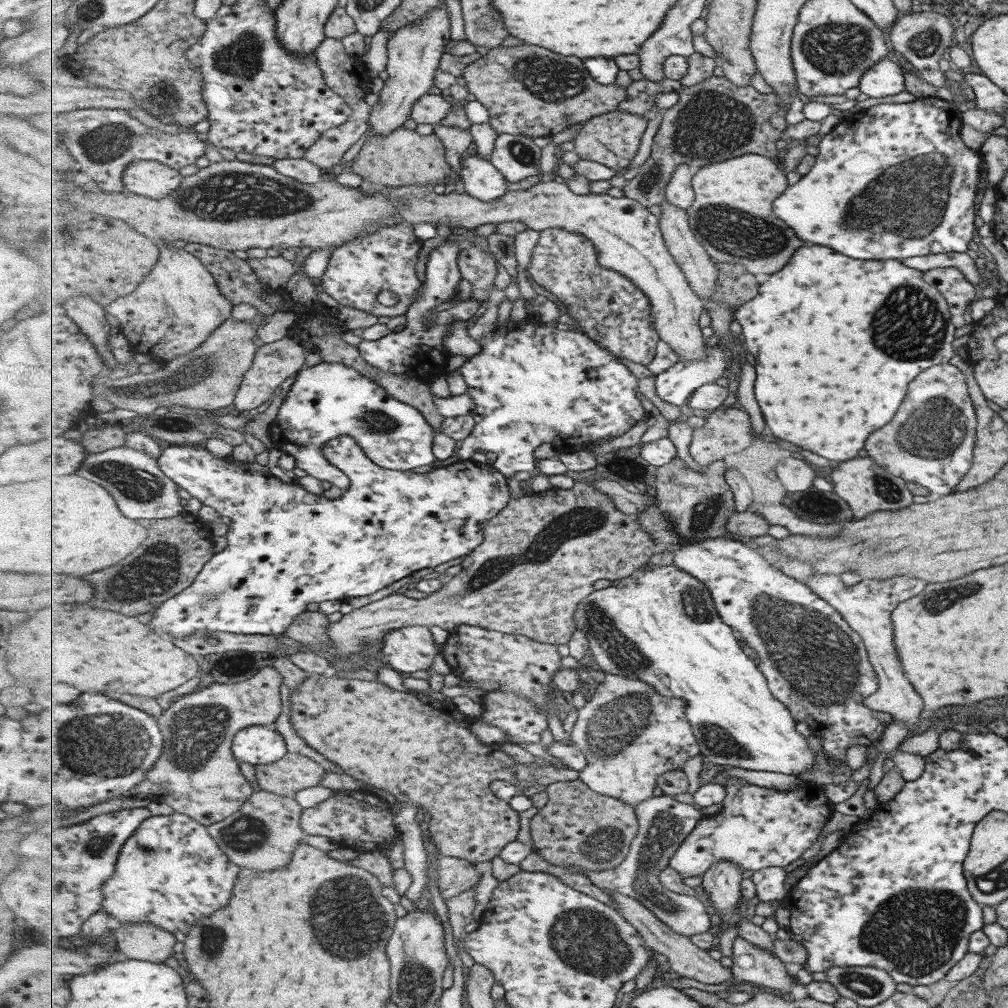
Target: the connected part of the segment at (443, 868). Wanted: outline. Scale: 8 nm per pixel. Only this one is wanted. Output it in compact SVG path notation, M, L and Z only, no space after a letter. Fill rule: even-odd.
M444 856L440 860L439 890L443 900L451 900L459 896L479 882L481 874L475 868L475 863L463 858Z

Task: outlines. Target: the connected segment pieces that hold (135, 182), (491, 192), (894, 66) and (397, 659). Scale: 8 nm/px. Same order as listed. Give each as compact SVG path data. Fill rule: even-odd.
M135 160L125 170L123 183L127 192L162 200L181 187L183 178L181 172L157 160Z
M477 153L461 158L461 185L465 193L482 202L497 203L497 198L509 192L505 175L491 162Z
M890 58L879 60L861 76L858 90L871 98L887 98L903 92L908 76L900 65Z
M426 626L393 629L385 635L382 656L399 674L429 671L440 653L433 641L433 634Z

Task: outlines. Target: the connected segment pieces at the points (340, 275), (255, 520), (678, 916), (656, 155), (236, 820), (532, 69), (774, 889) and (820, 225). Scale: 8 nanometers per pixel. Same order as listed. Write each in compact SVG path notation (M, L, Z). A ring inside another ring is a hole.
M409 222L399 223L396 226L378 230L370 236L367 234L363 238L354 238L349 243L337 247L333 251L328 270L321 279L323 291L335 298L340 304L364 310L375 316L394 317L406 314L416 298L417 290L422 288L422 282L419 280L415 268L419 262L419 252L423 248L423 242L414 234L413 228L414 226ZM383 291L395 292L399 296L399 301L395 306L387 306L379 301L377 296Z
M353 435L331 438L321 447L321 454L353 480L339 498L311 494L298 483L288 484L270 472L253 470L251 463L236 461L231 456L217 457L205 445L163 446L158 459L166 476L203 505L212 507L220 516L229 517L231 524L225 549L214 553L193 584L153 610L153 619L148 624L157 634L168 640L187 638L195 632L284 634L313 602L342 602L346 598L369 596L417 570L435 568L458 556L470 555L485 540L484 525L497 518L512 499L508 478L493 464L458 460L425 474L387 470L365 455Z
M662 794L655 796L651 799L647 799L643 804L636 807L636 814L640 820L640 831L636 836L636 839L632 842L632 847L627 855L627 858L619 866L603 871L585 871L583 872L591 880L602 889L611 889L612 891L619 891L632 899L637 899L643 903L649 910L653 911L665 924L668 924L677 934L683 936L691 936L695 934L704 934L711 930L711 916L712 912L707 908L706 901L700 898L692 898L686 894L677 894L669 890L660 880L661 871L667 868L671 864L673 855L676 854L677 848L681 846L681 842L697 828L700 819L705 818L704 814L699 812L699 807L693 803L678 802L671 796Z
M725 75L712 76L695 86L685 86L679 91L679 102L664 111L663 118L656 135L653 138L649 158L639 166L640 170L633 180L628 181L622 190L625 196L637 200L647 209L651 206L661 206L667 201L667 186L677 170L677 166L687 164L695 170L725 162L731 158L747 154L777 156L777 140L784 139L787 130L787 112L789 103L781 103L777 93L761 94L753 86L741 86L733 83Z
M257 789L241 807L240 812L208 826L208 830L235 864L257 871L273 872L291 863L299 843L309 843L324 851L337 850L341 846L329 837L318 838L313 834L307 834L301 826L303 812L303 806L295 797Z
M523 43L515 47L500 46L490 49L477 62L464 68L462 78L470 93L489 112L488 122L497 134L524 134L531 138L554 136L571 128L573 124L586 122L593 117L617 111L619 104L627 100L627 87L619 84L601 84L591 75L585 61L578 56L565 56L547 48Z
M770 866L753 872L743 870L743 879L751 877L757 885L759 902L779 901L781 898L790 898L790 890L785 888L787 872L780 866Z
M926 96L916 98L911 102L877 104L867 109L852 112L848 117L839 122L826 134L821 136L817 146L815 162L809 173L791 185L774 203L777 216L789 224L792 230L799 234L800 238L807 240L809 246L819 244L837 248L837 252L845 252L845 256L853 256L857 260L888 260L911 258L913 256L928 256L929 254L940 254L947 252L968 252L967 244L975 235L975 224L973 218L977 213L974 210L973 200L979 192L979 182L981 182L981 172L986 162L982 160L979 151L967 147L959 137L958 129L961 124L961 112L955 109L954 103L941 100L936 96Z

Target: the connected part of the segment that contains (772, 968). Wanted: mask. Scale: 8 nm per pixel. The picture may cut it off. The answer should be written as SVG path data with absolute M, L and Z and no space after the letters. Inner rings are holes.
M739 935L733 946L733 981L739 979L768 986L790 996L793 988L799 986L799 980L795 983L795 976L789 974L783 960L773 952L768 952Z

